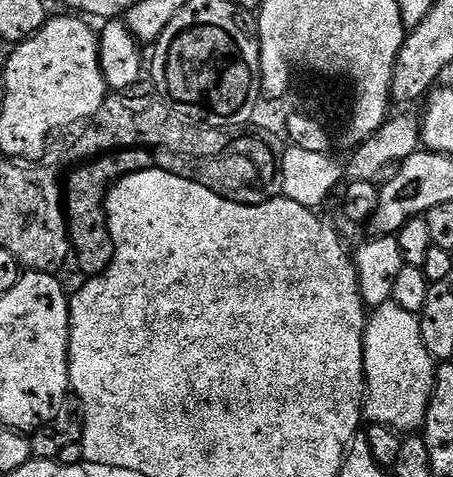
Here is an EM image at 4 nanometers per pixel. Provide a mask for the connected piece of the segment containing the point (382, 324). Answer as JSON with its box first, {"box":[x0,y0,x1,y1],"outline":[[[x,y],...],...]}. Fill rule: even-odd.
{"box":[363,300,437,431],"outline":[[[393,300],[387,301],[384,305],[375,306],[371,310],[364,327],[364,387],[366,396],[364,398],[363,416],[373,425],[389,425],[391,429],[397,431],[416,431],[421,428],[428,414],[428,404],[432,402],[432,387],[436,384],[437,366],[434,364],[434,358],[430,351],[426,351],[426,343],[422,343],[422,331],[420,330],[420,318],[410,311],[402,311]]]}

